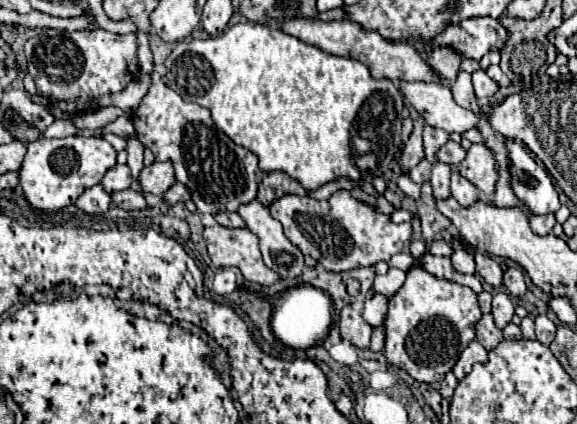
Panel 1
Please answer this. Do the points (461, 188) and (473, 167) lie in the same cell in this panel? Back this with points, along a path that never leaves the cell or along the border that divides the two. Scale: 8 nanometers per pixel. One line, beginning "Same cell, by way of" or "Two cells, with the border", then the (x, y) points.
Two cells, with the border (457, 168), (462, 176), (471, 180), (472, 184), (481, 191), (482, 196)

